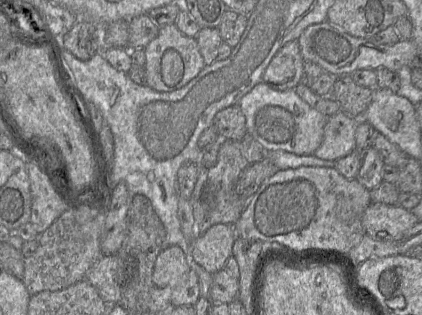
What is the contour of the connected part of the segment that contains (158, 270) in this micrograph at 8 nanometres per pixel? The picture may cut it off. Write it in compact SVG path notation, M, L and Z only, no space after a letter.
M169 246L156 258L152 281L156 287L175 287L185 281L191 269L186 254L178 246Z

